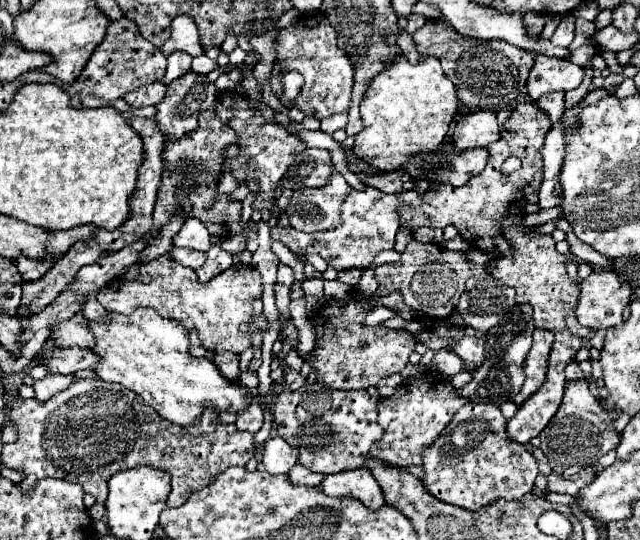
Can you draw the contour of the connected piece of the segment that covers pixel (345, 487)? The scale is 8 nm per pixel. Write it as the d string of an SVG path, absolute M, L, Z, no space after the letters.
M353 469L335 475L327 475L325 481L319 485L331 497L351 497L367 505L369 509L379 509L385 505L383 491L379 489L375 477L369 469Z

